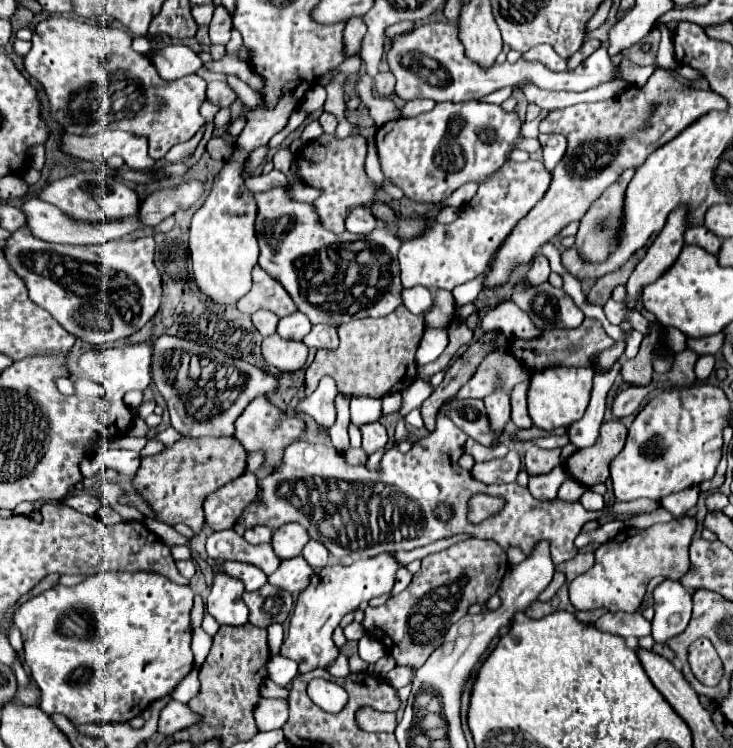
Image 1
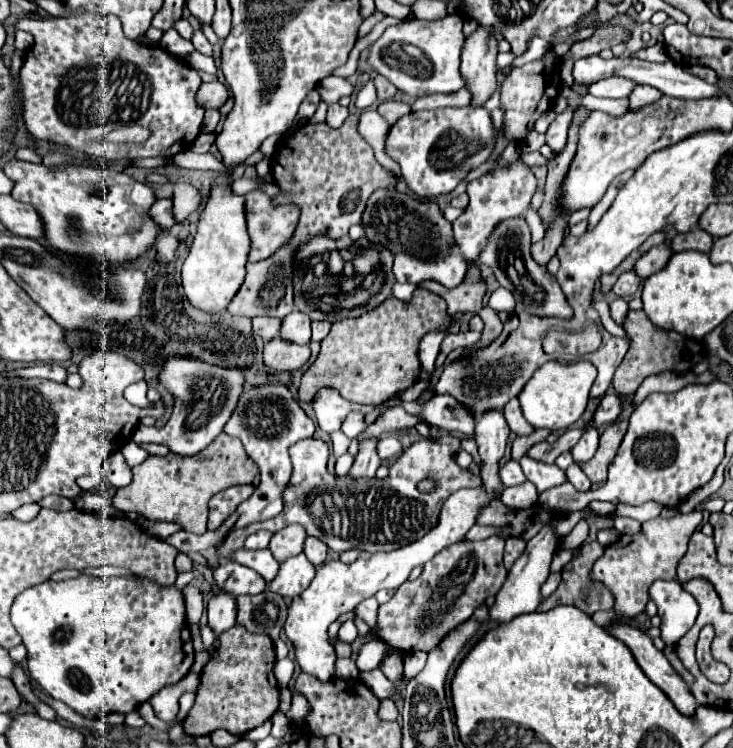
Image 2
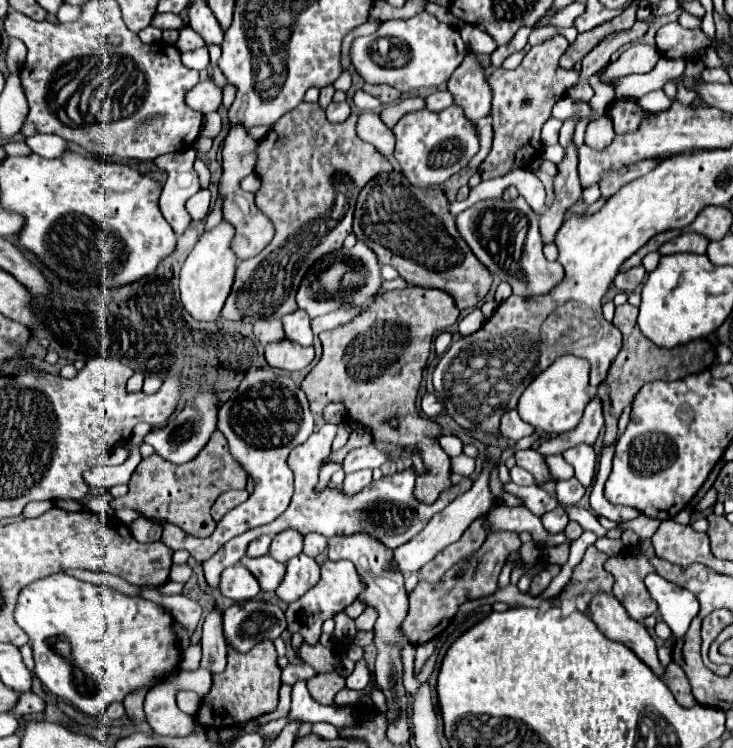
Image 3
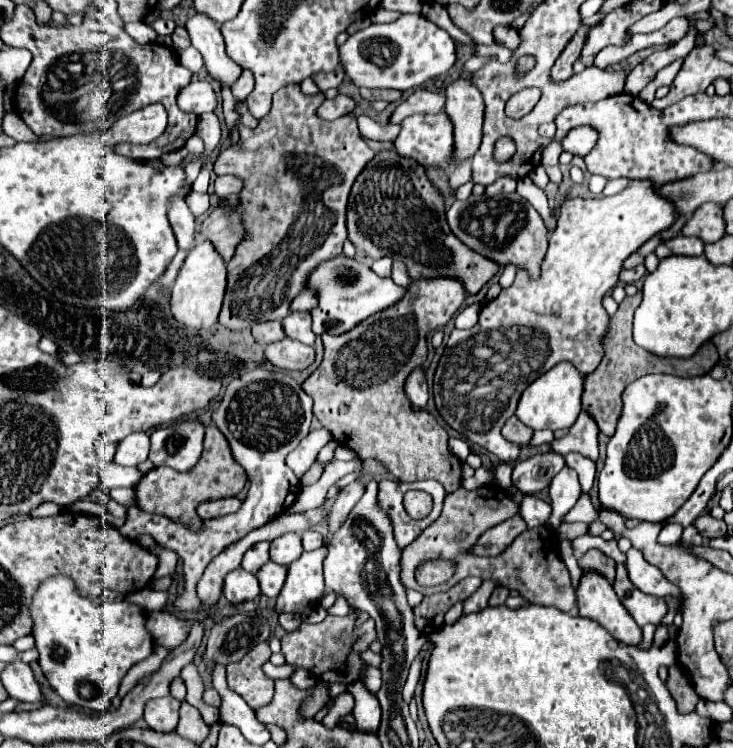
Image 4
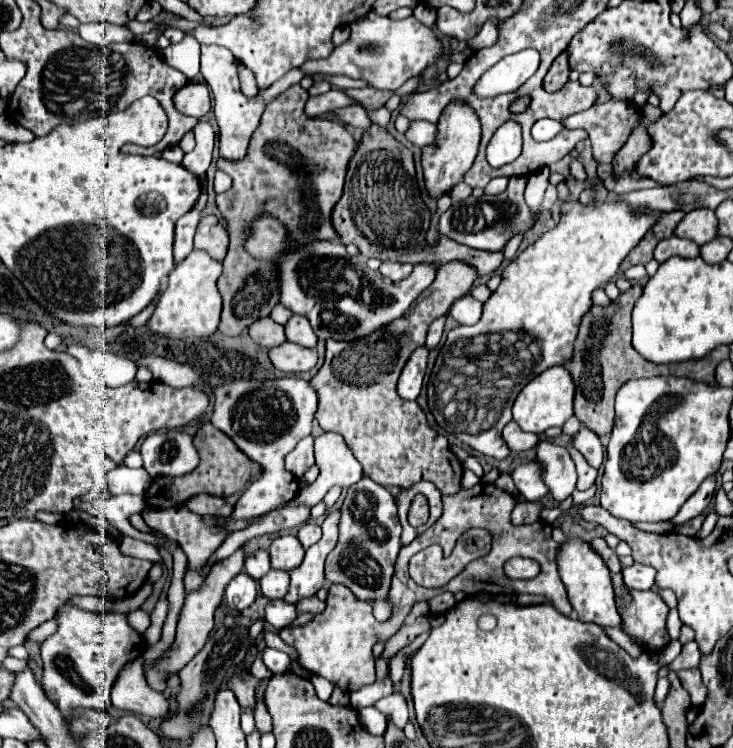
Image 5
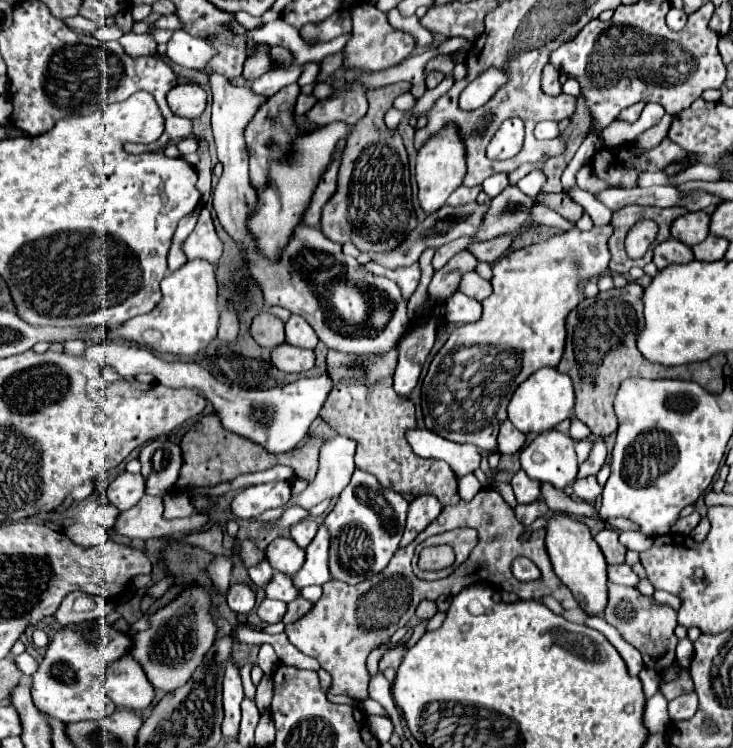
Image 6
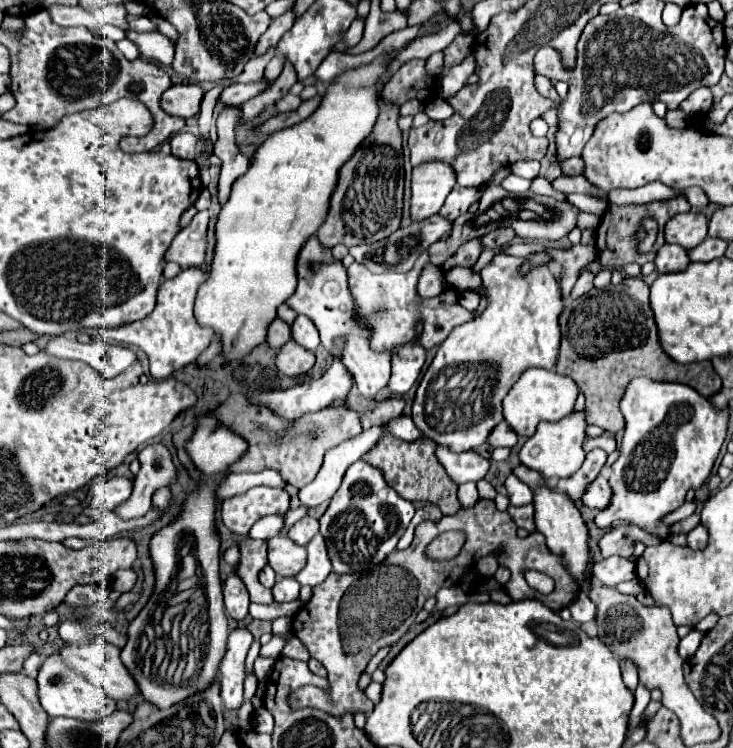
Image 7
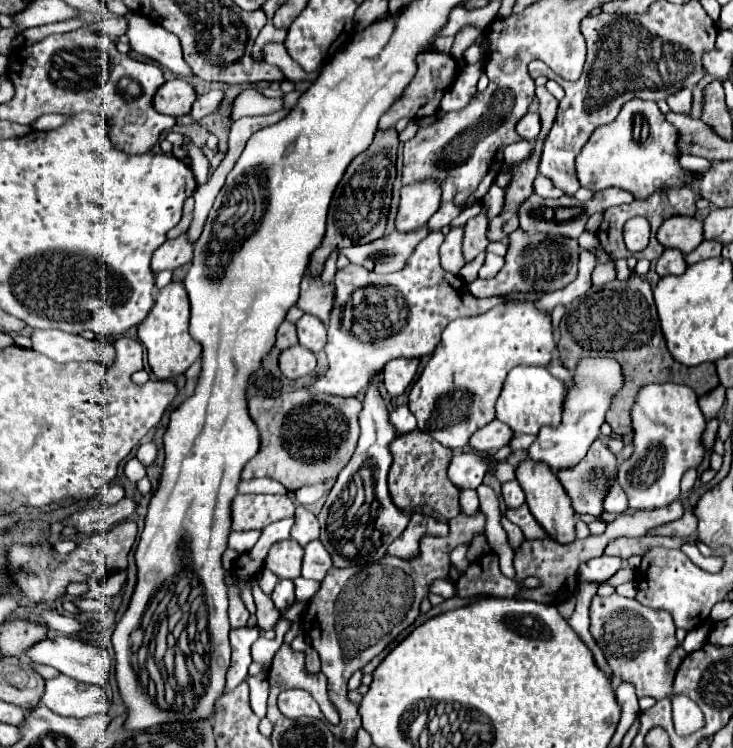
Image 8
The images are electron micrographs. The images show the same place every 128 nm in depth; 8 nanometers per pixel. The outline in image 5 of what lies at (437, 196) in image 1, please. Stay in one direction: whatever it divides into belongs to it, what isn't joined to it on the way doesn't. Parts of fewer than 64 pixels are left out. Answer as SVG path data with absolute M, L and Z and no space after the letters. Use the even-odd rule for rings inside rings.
M416 120L410 124L408 132L406 132L406 138L416 144L416 146L426 146L434 140L434 134L436 134L436 126L430 124L430 122L424 122L424 120Z

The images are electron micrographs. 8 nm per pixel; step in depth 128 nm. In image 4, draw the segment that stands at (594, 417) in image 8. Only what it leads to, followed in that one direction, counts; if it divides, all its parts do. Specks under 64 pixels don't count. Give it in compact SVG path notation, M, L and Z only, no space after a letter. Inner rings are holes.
M564 466L556 478L550 482L550 498L552 498L552 516L548 520L550 528L558 528L562 516L576 504L580 496L580 484L576 472L570 466Z

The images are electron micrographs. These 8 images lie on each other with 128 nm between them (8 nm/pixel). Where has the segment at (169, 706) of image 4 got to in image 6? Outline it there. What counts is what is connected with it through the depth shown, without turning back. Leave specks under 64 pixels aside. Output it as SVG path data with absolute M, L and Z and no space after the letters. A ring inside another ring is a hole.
M130 654L108 664L104 692L116 706L130 710L144 710L154 698L152 684L146 680L144 670Z

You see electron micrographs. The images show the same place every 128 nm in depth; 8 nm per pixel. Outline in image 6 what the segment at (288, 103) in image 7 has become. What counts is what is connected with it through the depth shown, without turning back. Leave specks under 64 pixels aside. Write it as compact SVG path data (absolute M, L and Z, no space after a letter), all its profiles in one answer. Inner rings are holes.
M300 94L300 98L296 100L296 106L294 106L294 114L302 116L302 114L304 114L306 110L310 110L314 104L316 104L316 98L314 98L314 96L304 96L304 94Z

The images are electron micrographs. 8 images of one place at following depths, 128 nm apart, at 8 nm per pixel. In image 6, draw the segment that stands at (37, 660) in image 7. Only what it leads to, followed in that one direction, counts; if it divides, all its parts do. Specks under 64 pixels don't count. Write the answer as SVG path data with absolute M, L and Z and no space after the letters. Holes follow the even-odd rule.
M24 652L24 654L16 656L16 658L14 658L14 662L16 662L16 664L18 664L18 668L24 672L24 676L32 676L32 674L38 670L38 662L36 662L36 658L34 658L34 656L30 656L28 652Z

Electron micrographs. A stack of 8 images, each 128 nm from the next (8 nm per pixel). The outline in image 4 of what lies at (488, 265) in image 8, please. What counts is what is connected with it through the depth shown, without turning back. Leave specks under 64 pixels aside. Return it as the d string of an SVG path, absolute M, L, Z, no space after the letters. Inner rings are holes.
M630 180L630 186L616 196L598 196L598 198L570 198L560 206L560 216L554 234L548 240L548 252L540 266L540 278L528 278L524 270L516 272L514 284L502 288L502 292L490 300L482 312L480 320L470 330L454 328L444 354L438 362L434 374L434 402L444 418L444 422L466 436L470 442L486 448L502 462L514 462L520 448L510 444L500 434L498 420L508 420L514 416L520 394L528 384L538 376L548 372L558 362L572 362L582 374L590 374L600 358L602 346L600 338L608 326L608 314L602 308L602 296L614 288L622 262L636 252L648 238L666 230L676 218L676 208L662 196L656 194L656 186L644 180Z

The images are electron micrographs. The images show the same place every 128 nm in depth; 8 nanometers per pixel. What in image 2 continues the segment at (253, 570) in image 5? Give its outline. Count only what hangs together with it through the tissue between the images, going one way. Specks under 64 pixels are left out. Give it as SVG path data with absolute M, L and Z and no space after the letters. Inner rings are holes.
M260 530L260 532L256 532L256 534L250 534L250 536L246 538L246 544L244 544L244 546L246 546L248 550L260 550L260 548L268 548L270 538L272 538L272 532Z

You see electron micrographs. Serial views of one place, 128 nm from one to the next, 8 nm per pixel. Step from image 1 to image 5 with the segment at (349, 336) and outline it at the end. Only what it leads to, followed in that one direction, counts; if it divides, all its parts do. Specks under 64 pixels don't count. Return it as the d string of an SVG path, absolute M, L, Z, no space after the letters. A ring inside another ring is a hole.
M446 262L438 268L436 280L428 290L390 326L354 342L326 340L324 366L310 380L320 400L316 420L324 430L344 436L364 474L380 486L406 490L416 482L428 480L444 496L460 492L462 464L450 452L448 440L426 424L420 406L398 396L396 380L412 350L424 344L428 326L444 316L456 298L468 294L476 278L476 270L466 262Z

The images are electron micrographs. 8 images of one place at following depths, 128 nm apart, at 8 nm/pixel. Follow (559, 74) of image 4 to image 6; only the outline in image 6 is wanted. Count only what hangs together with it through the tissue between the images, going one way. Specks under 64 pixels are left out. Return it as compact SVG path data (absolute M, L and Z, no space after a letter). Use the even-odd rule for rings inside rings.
M546 64L542 70L542 90L548 96L556 96L562 92L562 86L558 82L558 70L552 64Z

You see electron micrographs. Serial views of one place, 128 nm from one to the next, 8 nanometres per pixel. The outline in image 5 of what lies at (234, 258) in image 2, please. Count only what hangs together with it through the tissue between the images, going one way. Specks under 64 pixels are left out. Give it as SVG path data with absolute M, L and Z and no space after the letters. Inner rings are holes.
M192 250L186 260L176 264L168 276L168 286L160 292L154 314L148 318L146 328L160 338L182 340L182 338L208 338L218 330L222 298L216 288L216 280L222 272L222 264L212 260L202 250Z

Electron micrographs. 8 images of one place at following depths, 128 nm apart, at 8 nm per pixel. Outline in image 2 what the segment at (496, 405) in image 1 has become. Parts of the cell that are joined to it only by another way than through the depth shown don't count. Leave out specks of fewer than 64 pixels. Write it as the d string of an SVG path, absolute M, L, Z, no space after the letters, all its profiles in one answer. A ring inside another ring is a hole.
M486 412L482 414L480 420L476 420L476 430L474 430L474 440L478 444L478 454L480 454L480 478L482 486L470 488L470 490L458 490L454 492L442 506L438 524L424 534L424 538L402 546L392 552L376 552L370 556L362 556L352 564L344 564L340 560L330 560L318 566L316 576L312 584L296 598L292 598L288 606L288 620L284 624L284 632L288 640L296 648L296 660L302 668L302 672L312 674L320 678L320 682L328 682L334 678L334 664L336 664L336 654L334 646L328 642L328 626L342 614L352 612L362 600L374 596L382 588L398 588L404 584L416 566L424 566L432 556L436 556L442 548L452 546L456 542L462 542L466 532L476 524L476 514L480 512L480 506L488 506L496 498L496 494L502 492L502 482L498 476L498 460L504 456L506 440L508 440L510 428L502 416L502 412Z

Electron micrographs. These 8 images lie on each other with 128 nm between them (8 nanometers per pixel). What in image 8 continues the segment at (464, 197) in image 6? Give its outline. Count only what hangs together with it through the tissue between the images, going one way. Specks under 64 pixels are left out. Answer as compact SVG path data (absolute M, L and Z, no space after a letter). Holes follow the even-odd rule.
M446 202L446 204L442 204L440 206L440 210L428 220L428 228L432 230L432 232L436 232L436 230L442 230L444 226L448 226L456 216L460 214L460 208L458 206L454 206L452 202Z

